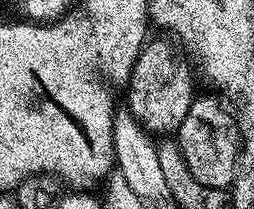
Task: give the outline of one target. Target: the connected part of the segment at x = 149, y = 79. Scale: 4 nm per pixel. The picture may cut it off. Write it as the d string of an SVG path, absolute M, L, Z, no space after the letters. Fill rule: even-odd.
M169 39L153 40L142 45L142 53L136 58L130 83L124 88L125 107L151 137L166 138L177 133L180 122L184 122L184 114L188 114L192 106L196 96L196 72L191 61Z

